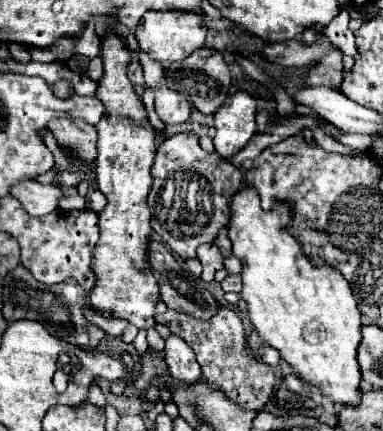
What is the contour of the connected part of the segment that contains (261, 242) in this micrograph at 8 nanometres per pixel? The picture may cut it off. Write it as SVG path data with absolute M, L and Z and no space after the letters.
M244 187L242 191L238 191L232 199L230 199L230 209L232 209L232 217L230 217L230 223L228 223L228 235L230 235L230 241L232 241L232 245L234 245L234 255L242 261L242 265L244 265L244 271L242 271L242 283L244 283L244 289L242 289L242 293L240 293L240 297L244 297L246 299L246 303L248 303L248 315L250 315L250 321L252 321L252 325L256 327L256 331L258 331L258 335L262 337L262 341L266 341L270 347L274 347L278 353L280 353L280 357L292 367L292 371L294 371L294 375L296 377L300 377L308 387L316 387L324 397L328 397L334 405L342 405L342 407L356 407L358 403L360 403L360 365L358 365L358 359L356 359L356 351L358 351L358 345L360 345L360 339L362 339L362 335L360 335L360 329L362 329L362 315L360 315L360 311L358 311L358 303L356 303L356 299L354 299L354 295L352 295L352 289L350 289L350 285L346 283L346 279L342 279L342 275L338 275L338 271L334 271L332 267L314 267L308 259L306 259L306 255L302 255L302 249L298 247L298 241L292 237L292 235L288 235L288 231L286 231L286 223L290 223L290 217L292 215L288 215L288 207L286 207L286 203L276 203L274 207L272 207L272 211L262 211L262 207L260 207L260 203L258 203L258 193L254 191L254 187Z

